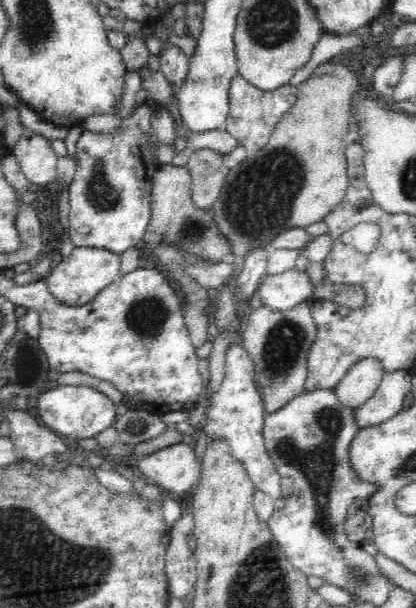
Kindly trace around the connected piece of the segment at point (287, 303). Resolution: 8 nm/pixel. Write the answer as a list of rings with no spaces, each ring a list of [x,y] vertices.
[[[293,268],[279,275],[266,275],[257,294],[261,305],[276,311],[286,311],[311,299],[313,286],[306,272],[298,272]]]

